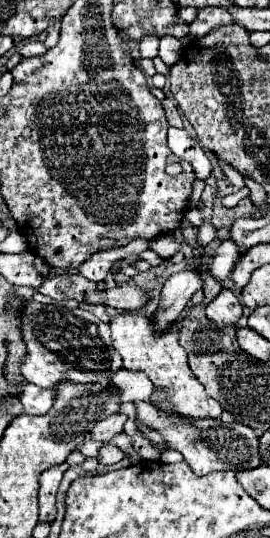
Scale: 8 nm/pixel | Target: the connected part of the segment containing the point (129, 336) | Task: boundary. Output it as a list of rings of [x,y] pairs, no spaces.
[[[128,313],[128,315],[114,317],[110,321],[110,329],[112,329],[114,349],[122,355],[124,369],[146,373],[148,379],[154,383],[154,387],[162,389],[166,393],[168,407],[158,407],[160,411],[174,413],[182,419],[202,419],[202,417],[218,419],[220,417],[220,413],[222,413],[220,403],[206,395],[202,383],[192,375],[192,371],[188,367],[186,351],[178,343],[180,323],[174,325],[168,333],[156,335],[152,329],[152,319],[140,317],[136,313]]]

